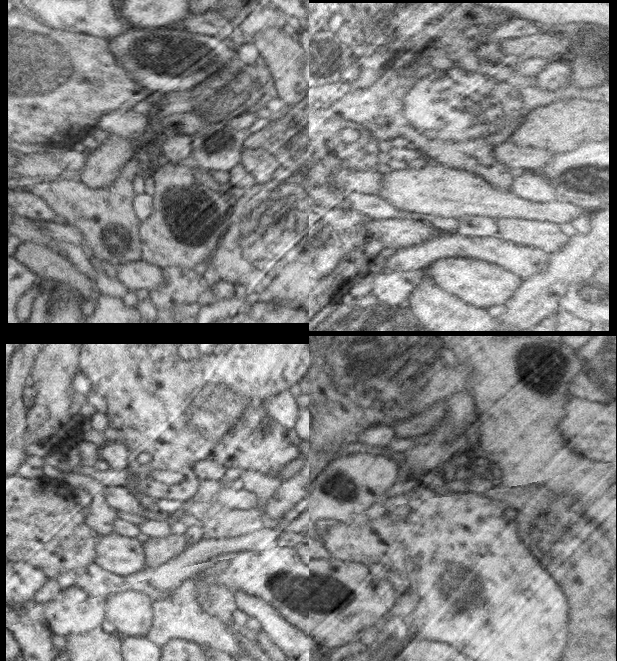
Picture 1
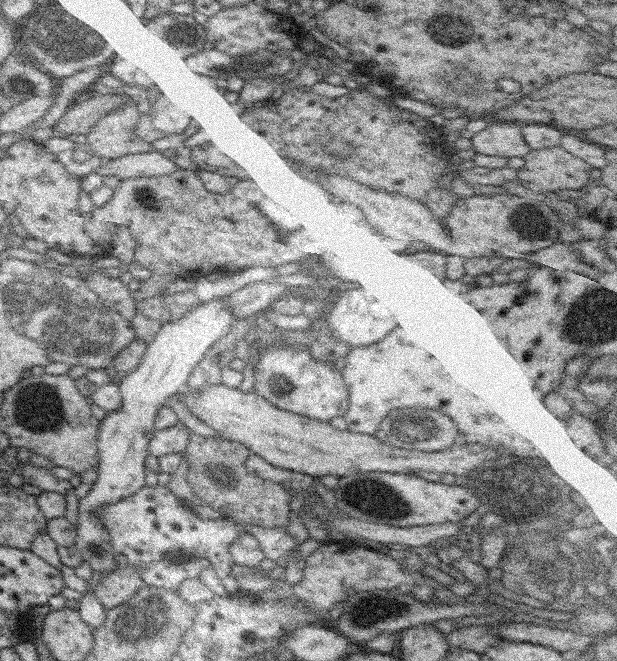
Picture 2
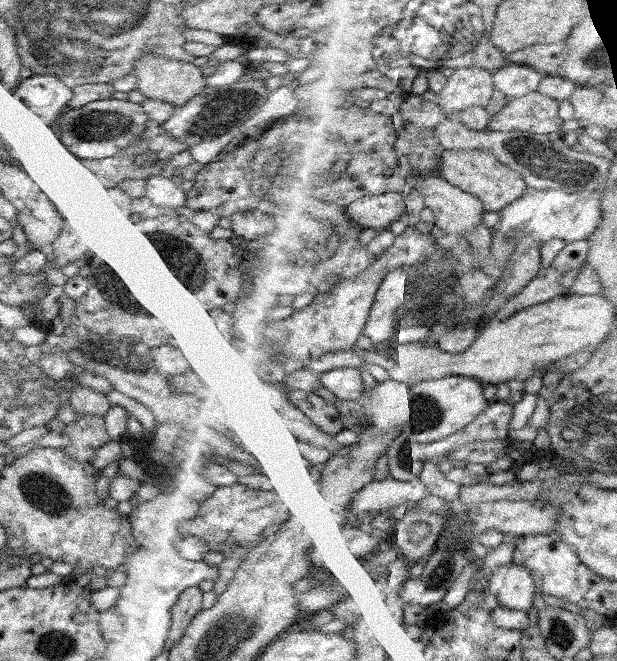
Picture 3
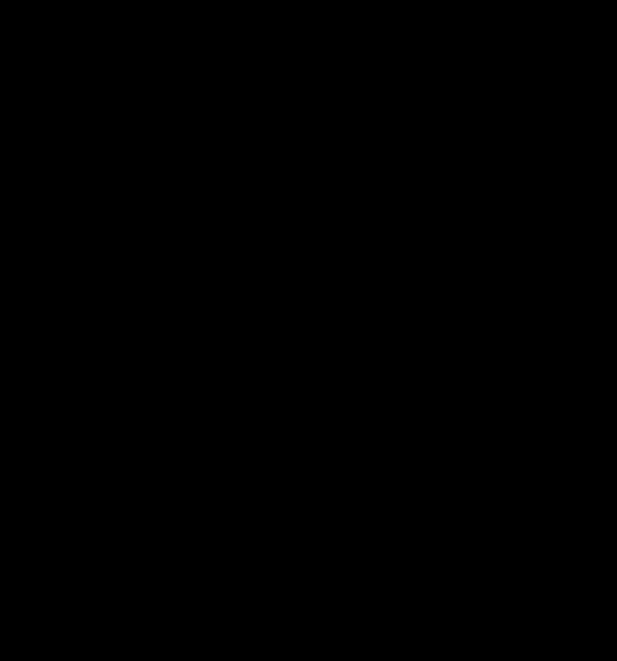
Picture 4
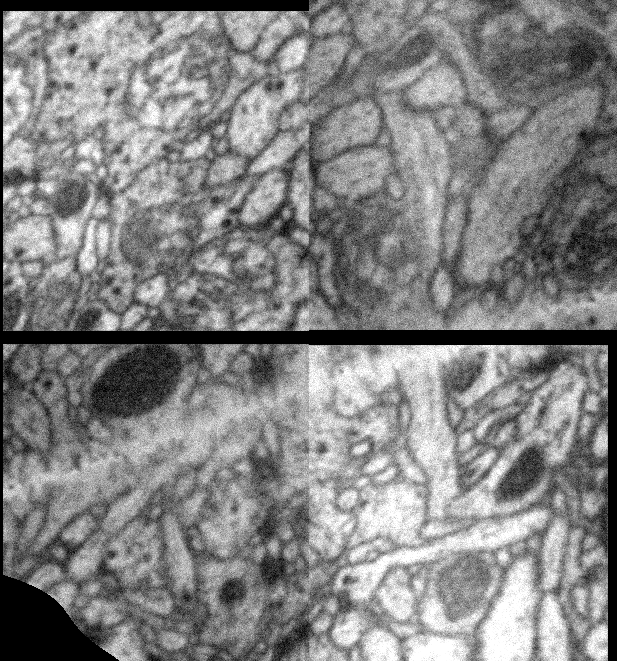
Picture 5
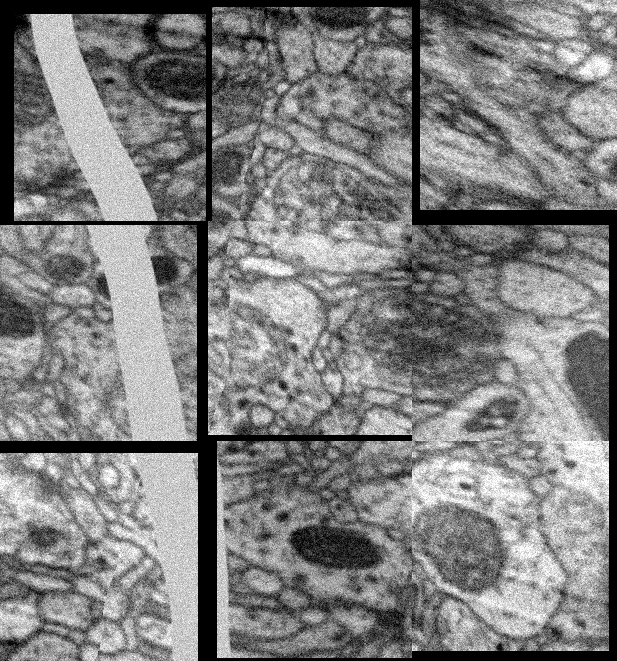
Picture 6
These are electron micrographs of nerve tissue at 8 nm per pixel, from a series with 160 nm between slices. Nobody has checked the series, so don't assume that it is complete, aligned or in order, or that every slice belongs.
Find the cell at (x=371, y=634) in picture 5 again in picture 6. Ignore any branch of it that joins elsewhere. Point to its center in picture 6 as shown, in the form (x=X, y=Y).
(x=12, y=621)

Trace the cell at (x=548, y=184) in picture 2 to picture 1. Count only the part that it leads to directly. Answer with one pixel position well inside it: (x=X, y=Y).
(x=543, y=235)

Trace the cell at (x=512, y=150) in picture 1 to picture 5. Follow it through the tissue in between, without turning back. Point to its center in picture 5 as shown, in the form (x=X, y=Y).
(x=277, y=32)

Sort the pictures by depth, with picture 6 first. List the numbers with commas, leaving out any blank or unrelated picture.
6, 1, 5, 3, 2

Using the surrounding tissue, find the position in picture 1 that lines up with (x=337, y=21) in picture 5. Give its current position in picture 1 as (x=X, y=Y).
(x=577, y=215)

